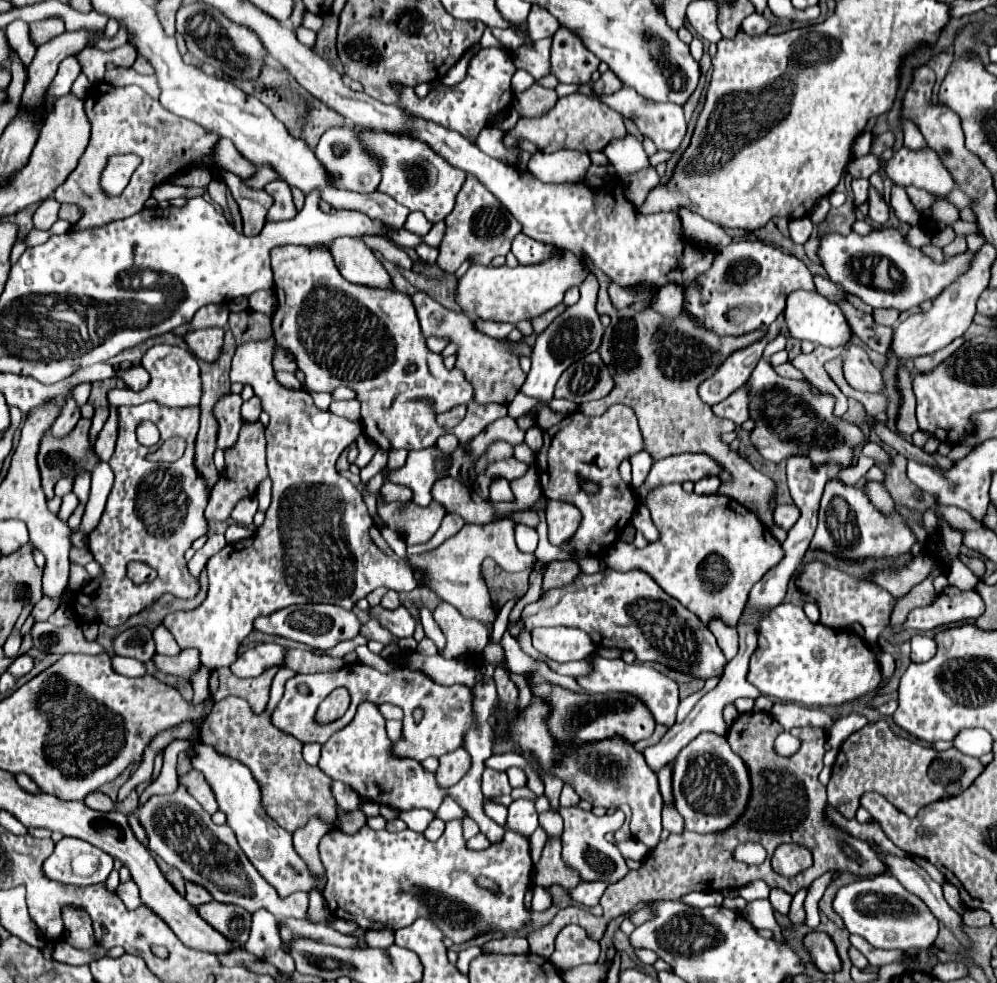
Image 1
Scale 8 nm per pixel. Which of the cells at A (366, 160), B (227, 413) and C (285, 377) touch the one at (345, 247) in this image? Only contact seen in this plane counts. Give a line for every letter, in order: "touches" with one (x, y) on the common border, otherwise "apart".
A: apart
B: apart
C: apart

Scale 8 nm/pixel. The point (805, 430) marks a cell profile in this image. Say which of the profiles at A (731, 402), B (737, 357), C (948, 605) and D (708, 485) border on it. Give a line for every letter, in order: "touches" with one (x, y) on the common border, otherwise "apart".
A: touches (748, 400)
B: touches (751, 372)
C: apart
D: apart

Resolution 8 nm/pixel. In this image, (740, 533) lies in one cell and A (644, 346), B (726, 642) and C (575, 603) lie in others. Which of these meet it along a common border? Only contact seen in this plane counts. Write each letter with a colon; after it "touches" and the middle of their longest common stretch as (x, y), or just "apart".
A: touches (735, 499)
B: touches (722, 622)
C: touches (662, 590)

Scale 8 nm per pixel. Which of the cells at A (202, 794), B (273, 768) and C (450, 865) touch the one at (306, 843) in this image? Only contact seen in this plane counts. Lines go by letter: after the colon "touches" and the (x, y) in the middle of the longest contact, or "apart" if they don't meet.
A: apart
B: touches (310, 819)
C: touches (319, 853)

